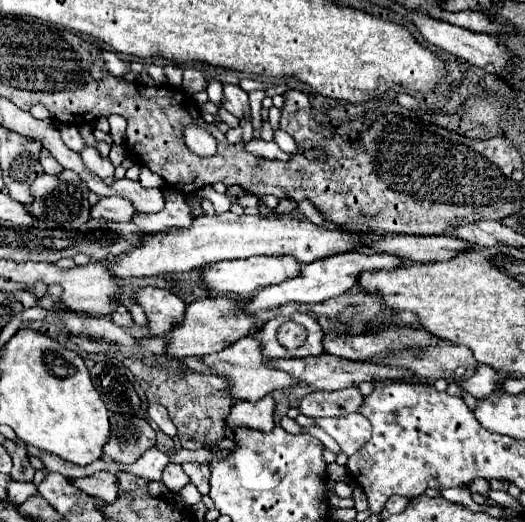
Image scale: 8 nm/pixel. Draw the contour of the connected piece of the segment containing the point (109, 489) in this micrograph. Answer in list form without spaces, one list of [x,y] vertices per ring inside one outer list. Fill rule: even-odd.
[[[106,471],[94,473],[86,479],[76,479],[74,485],[92,497],[102,497],[106,503],[114,503],[118,499],[118,477]]]

